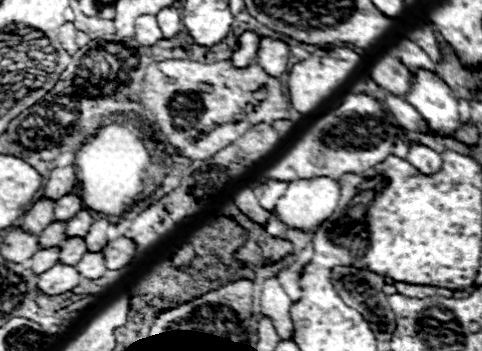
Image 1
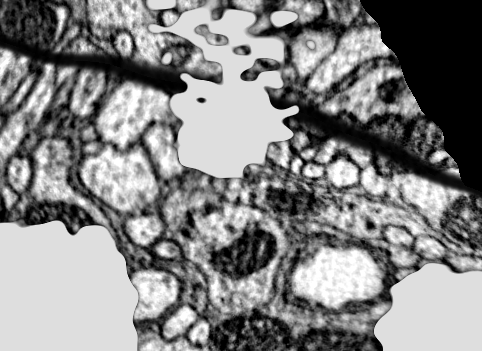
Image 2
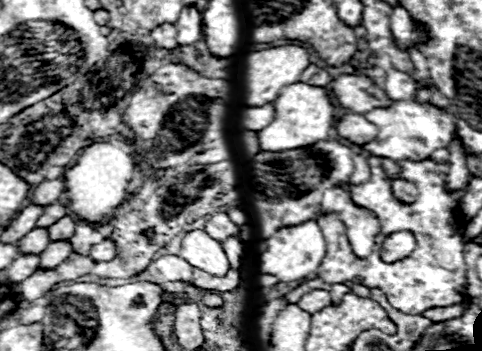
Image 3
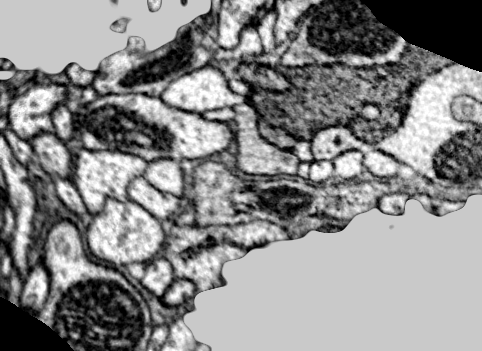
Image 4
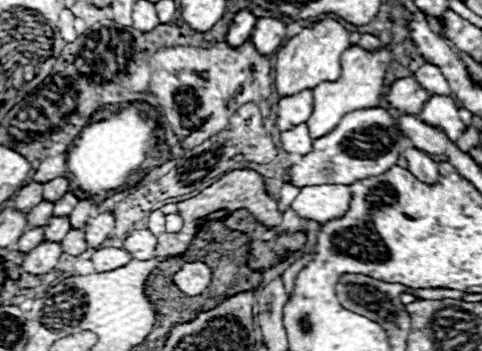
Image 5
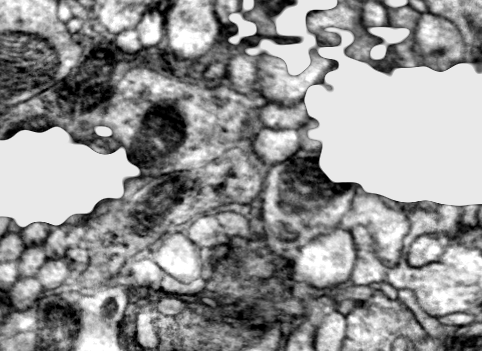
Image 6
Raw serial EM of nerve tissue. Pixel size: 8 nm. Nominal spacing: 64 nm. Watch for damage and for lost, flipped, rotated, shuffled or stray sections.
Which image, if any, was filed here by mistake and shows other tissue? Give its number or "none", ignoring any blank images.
none

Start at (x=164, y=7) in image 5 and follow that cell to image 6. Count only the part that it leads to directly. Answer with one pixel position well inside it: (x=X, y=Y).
(x=151, y=31)

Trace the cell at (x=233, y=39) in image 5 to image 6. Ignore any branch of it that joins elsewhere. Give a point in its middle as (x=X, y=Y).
(x=215, y=75)

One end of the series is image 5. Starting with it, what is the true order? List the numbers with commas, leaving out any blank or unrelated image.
5, 1, 4, 2, 3, 6

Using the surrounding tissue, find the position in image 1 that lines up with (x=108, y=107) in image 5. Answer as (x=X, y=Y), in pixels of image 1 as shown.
(x=109, y=112)

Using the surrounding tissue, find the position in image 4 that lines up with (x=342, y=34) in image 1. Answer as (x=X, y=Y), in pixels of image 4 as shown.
(x=87, y=273)

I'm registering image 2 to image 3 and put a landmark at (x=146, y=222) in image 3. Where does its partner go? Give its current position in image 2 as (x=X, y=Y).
(x=352, y=214)

